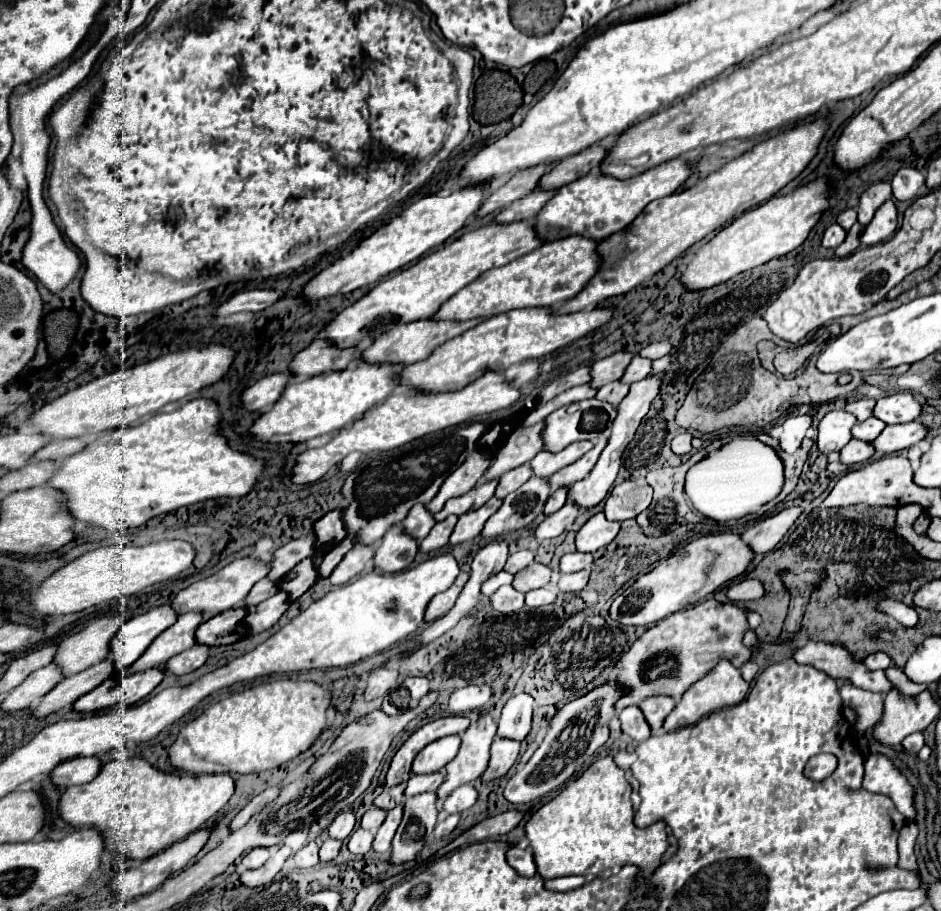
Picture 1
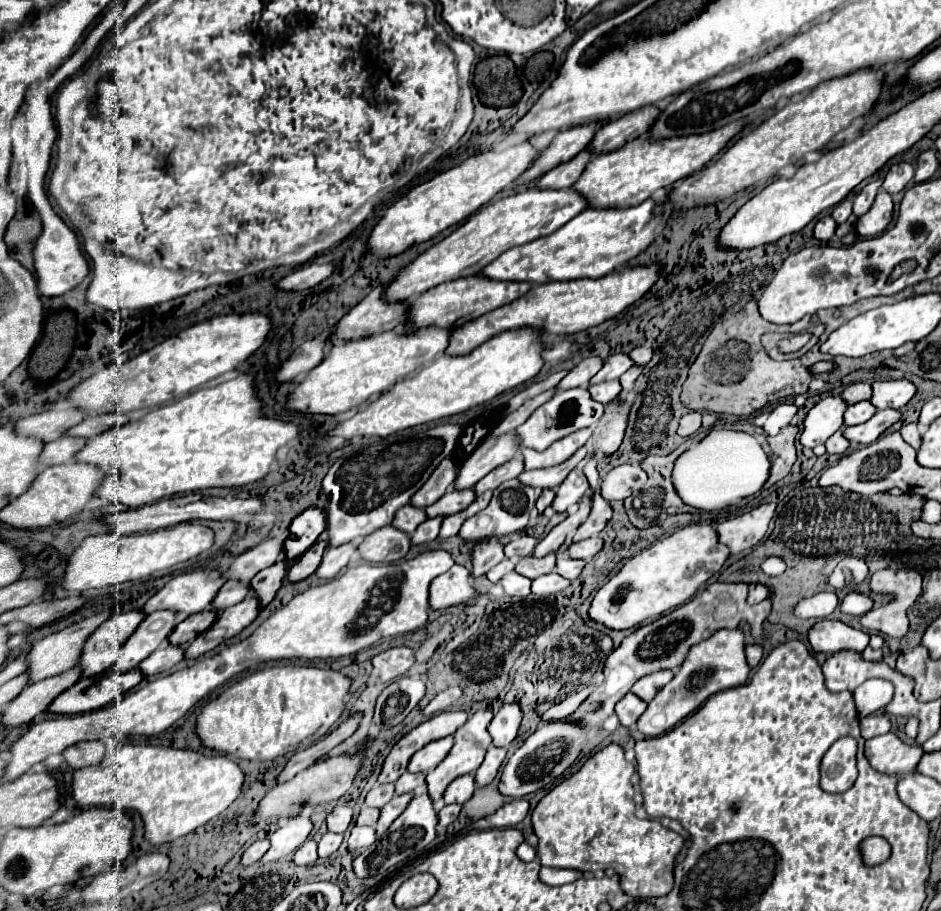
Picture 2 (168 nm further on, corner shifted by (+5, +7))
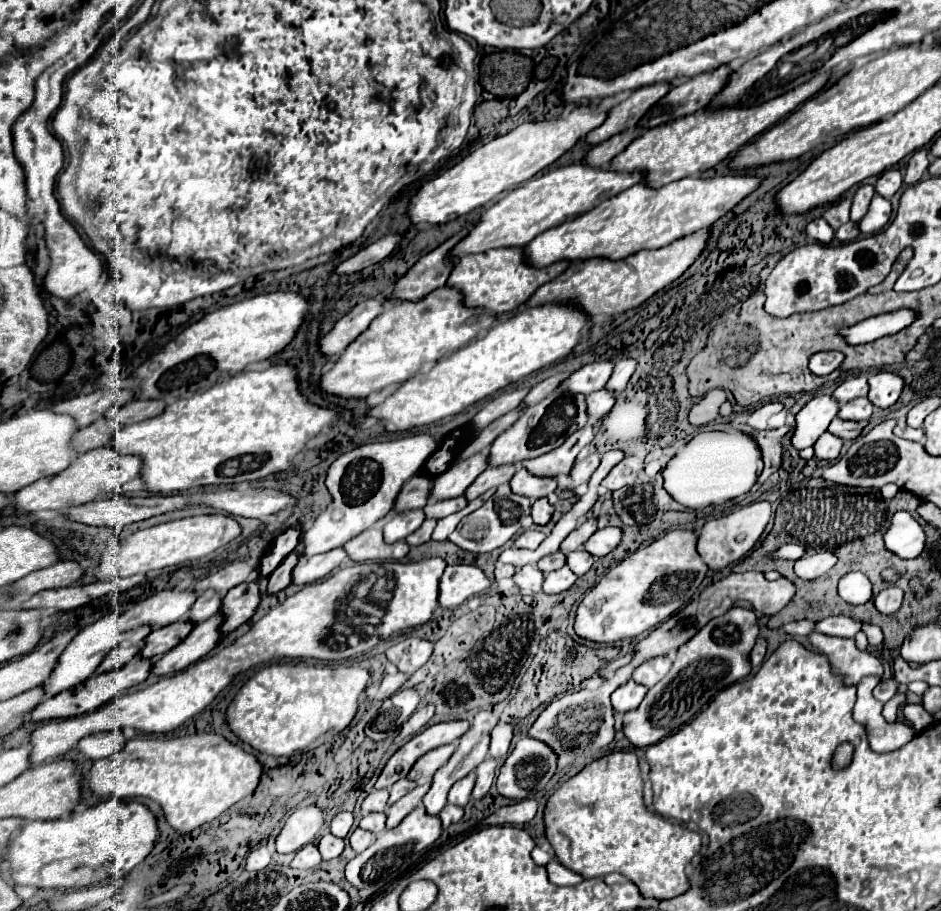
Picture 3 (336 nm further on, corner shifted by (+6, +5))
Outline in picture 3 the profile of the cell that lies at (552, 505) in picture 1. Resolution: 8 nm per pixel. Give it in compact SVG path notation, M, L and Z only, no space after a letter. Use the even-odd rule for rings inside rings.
M546 497L534 501L534 505L532 505L532 519L534 519L536 525L546 525L550 521L552 513L554 513L554 507L548 503Z

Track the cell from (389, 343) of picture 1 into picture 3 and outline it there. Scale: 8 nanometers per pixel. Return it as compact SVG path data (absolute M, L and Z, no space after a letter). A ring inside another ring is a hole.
M490 249L490 253L460 257L460 261L452 267L446 285L462 293L462 305L470 309L486 309L500 315L522 307L540 285L558 277L568 265L570 263L560 261L558 265L550 265L550 269L530 269L522 261L522 249Z

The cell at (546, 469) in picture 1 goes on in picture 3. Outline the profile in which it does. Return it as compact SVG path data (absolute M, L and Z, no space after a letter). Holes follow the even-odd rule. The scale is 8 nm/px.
M592 423L586 425L586 429L572 433L558 449L542 455L542 457L534 457L534 459L526 459L522 461L522 465L532 473L532 475L540 475L540 477L558 477L558 475L568 475L576 455L580 453L582 447L586 447L594 437L592 431Z

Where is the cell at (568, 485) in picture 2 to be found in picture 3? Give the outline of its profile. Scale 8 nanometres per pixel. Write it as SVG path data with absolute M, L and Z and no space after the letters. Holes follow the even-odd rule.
M590 453L586 459L576 461L576 463L574 463L574 467L572 467L572 471L570 471L572 485L570 485L568 489L570 489L570 491L574 491L578 485L588 483L588 481L590 481L590 475L596 471L598 463L600 463L600 455L598 455L598 453Z

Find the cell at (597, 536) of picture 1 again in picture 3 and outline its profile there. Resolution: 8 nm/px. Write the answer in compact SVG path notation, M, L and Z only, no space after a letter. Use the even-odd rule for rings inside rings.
M590 517L584 525L580 525L580 527L576 527L564 541L562 541L562 545L560 545L560 549L562 551L574 551L574 549L578 549L578 547L582 547L586 541L588 541L588 537L596 531L598 527L596 527L596 519L594 517Z

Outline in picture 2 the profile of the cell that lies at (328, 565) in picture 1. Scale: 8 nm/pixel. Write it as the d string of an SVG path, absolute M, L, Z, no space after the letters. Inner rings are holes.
M319 535L317 543L313 543L297 561L291 563L289 571L287 571L287 581L303 581L309 575L315 573L315 569L319 567L319 561L323 557L323 551L327 549L327 535Z

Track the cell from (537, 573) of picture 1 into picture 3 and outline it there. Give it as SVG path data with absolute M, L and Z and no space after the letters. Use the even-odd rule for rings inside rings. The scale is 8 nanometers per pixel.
M558 551L558 553L554 553L554 555L546 555L546 557L542 557L542 559L538 561L538 569L540 569L542 573L550 573L550 571L560 569L564 563L566 563L566 557Z

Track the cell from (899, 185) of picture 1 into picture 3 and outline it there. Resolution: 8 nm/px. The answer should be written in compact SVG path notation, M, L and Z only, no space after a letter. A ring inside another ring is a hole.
M888 169L888 171L884 171L882 175L880 175L880 179L876 181L876 191L878 191L878 195L882 195L882 197L886 197L886 199L890 199L900 187L902 187L902 173L898 171L898 169Z

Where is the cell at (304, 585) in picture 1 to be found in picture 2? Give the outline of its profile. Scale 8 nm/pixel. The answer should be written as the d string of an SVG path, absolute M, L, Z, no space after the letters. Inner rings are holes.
M277 561L271 567L259 571L251 579L251 591L257 595L261 607L265 607L275 597L275 593L279 591L279 587L281 587L281 583L285 581L285 575L287 575L285 569L287 569L287 563Z

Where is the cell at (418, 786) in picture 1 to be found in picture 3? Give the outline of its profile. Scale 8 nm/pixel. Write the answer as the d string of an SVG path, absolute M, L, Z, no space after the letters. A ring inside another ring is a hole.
M400 779L392 789L390 789L390 803L398 801L400 797L404 797L408 791L412 791L416 787L414 781L408 781L408 779Z

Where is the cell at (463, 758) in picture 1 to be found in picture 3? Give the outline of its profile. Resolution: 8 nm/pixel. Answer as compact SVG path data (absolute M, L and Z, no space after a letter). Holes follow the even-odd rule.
M480 711L480 713L474 717L474 721L472 721L468 733L464 733L464 735L460 737L460 743L458 743L456 751L452 753L452 757L448 759L448 763L442 765L442 767L434 773L432 787L430 787L430 791L428 791L428 793L424 795L424 799L422 799L422 803L424 803L424 807L426 807L426 811L428 811L430 815L438 815L438 813L444 809L444 805L446 805L446 795L448 795L450 787L452 787L458 779L466 777L472 769L476 769L476 767L484 761L484 757L486 757L486 753L488 753L488 743L490 743L490 731L494 729L496 723L498 723L498 715L494 715L494 713L490 713L490 711Z

